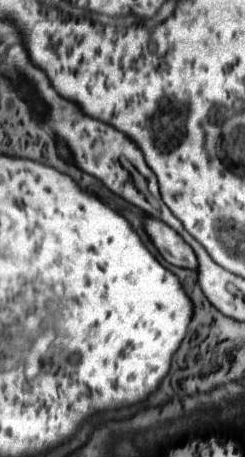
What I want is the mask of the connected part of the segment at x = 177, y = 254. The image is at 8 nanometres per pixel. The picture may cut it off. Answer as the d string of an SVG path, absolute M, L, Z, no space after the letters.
M144 217L144 231L158 249L158 253L172 265L184 269L196 269L196 255L190 245L164 221L154 217Z

